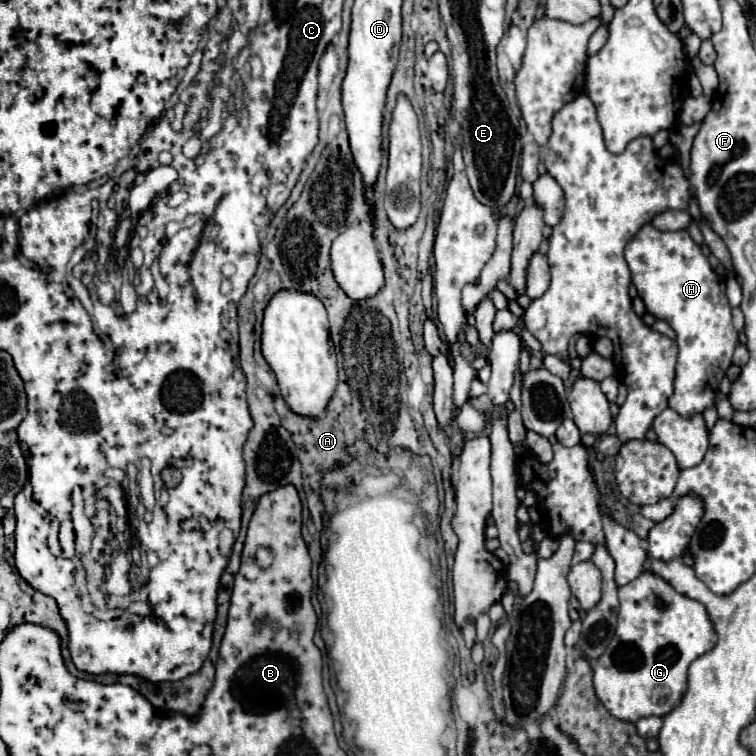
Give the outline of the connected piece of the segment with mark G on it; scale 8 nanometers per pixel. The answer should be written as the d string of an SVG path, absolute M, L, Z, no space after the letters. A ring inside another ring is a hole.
M652 572L640 574L626 586L618 588L620 612L618 612L618 628L612 638L608 650L596 661L593 667L593 684L598 700L606 706L606 710L624 722L638 722L646 716L664 716L672 708L678 706L686 692L686 674L692 660L706 654L718 642L714 624L706 612L706 608L684 594L678 594L666 580ZM658 596L664 596L664 604L658 604Z

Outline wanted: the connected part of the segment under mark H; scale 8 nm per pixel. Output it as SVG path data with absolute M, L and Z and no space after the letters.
M646 224L626 244L624 258L632 272L632 284L646 304L646 310L658 320L666 320L678 334L674 394L668 406L682 416L704 412L716 402L718 384L732 364L732 354L738 344L738 332L732 326L726 298L726 280L712 270L708 258L686 230L660 234Z

